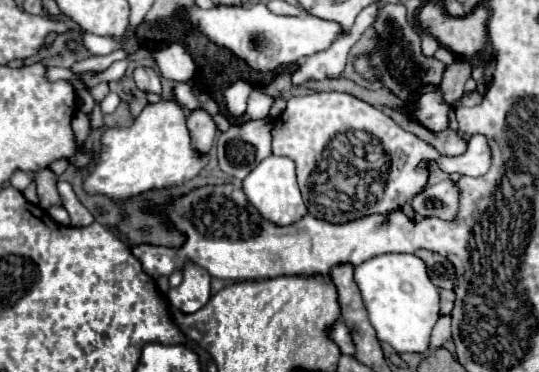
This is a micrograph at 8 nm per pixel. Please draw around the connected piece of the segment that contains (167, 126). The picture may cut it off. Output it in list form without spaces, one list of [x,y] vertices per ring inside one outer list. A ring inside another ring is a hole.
[[[158,101],[146,105],[130,127],[106,129],[102,135],[102,149],[94,167],[84,175],[82,187],[88,195],[106,195],[114,203],[122,203],[144,191],[178,187],[194,179],[208,157],[198,155],[190,147],[190,133],[186,117],[176,101]]]

